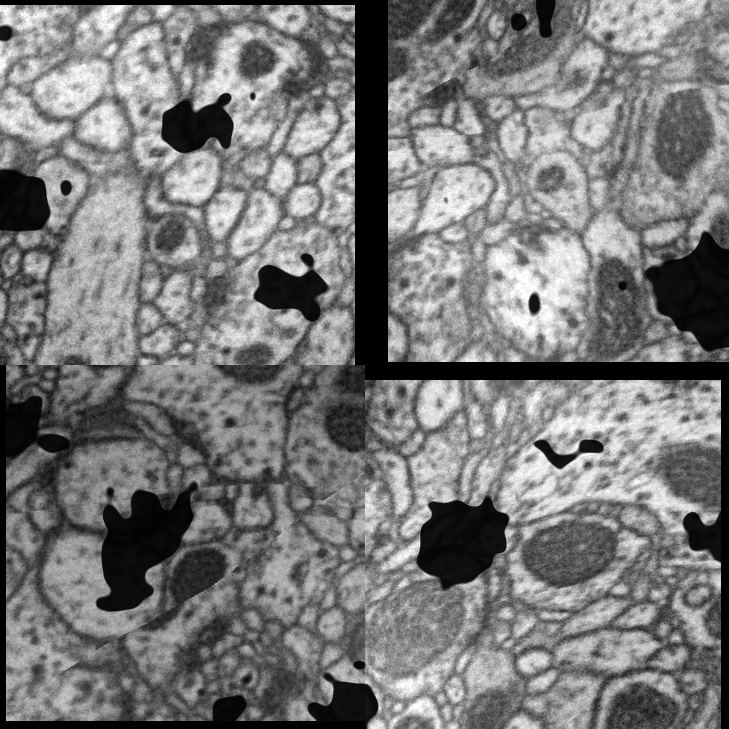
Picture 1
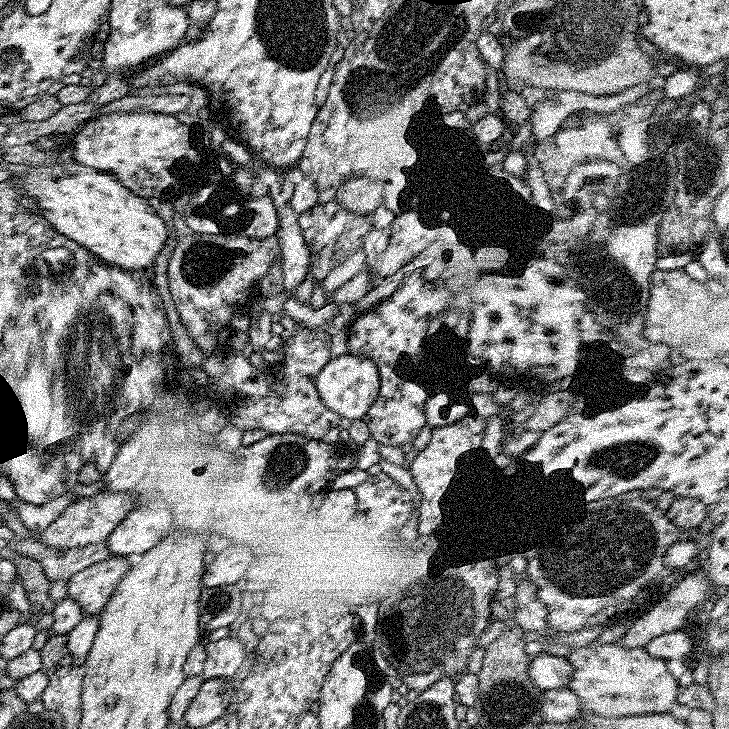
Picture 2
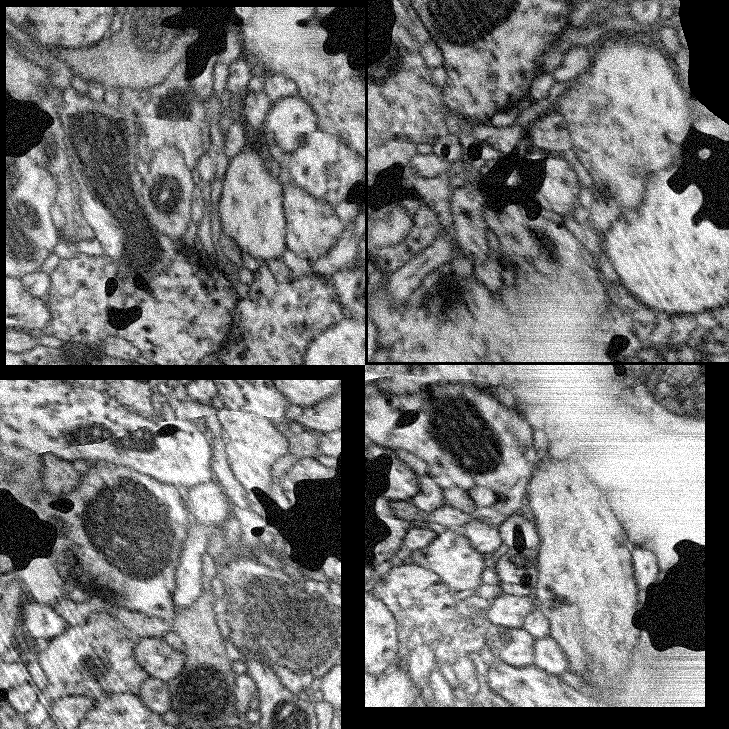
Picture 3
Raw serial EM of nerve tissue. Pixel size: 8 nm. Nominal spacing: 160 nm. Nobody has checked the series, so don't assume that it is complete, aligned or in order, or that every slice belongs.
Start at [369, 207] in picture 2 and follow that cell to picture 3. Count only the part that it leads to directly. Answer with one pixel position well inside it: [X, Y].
[395, 154]

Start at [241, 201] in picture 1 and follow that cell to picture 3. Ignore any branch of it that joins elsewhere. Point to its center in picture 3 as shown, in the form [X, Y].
[485, 536]

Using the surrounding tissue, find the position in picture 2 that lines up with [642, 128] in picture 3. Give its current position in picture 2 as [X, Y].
[123, 149]

